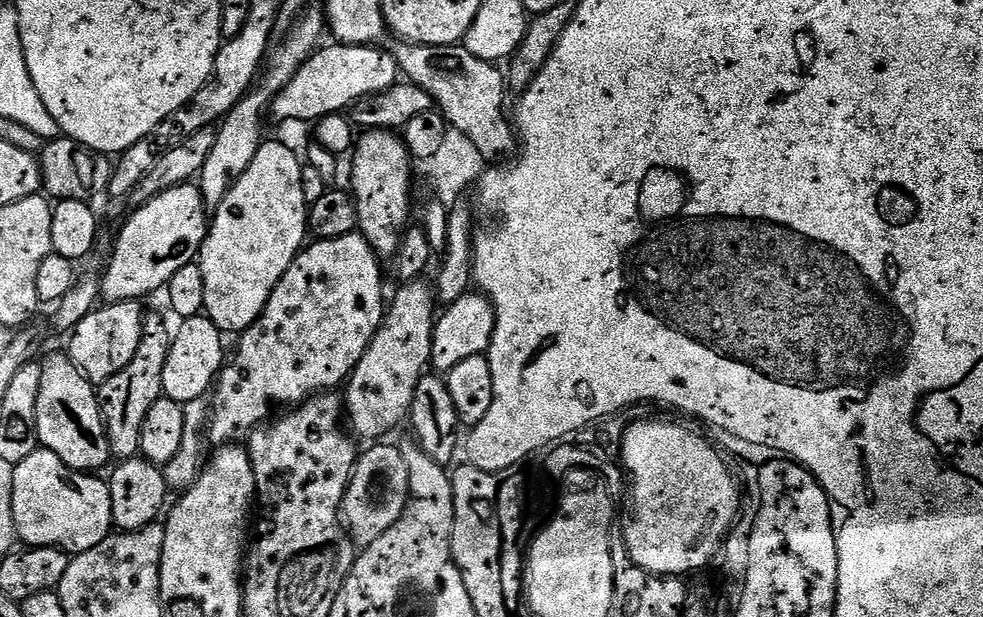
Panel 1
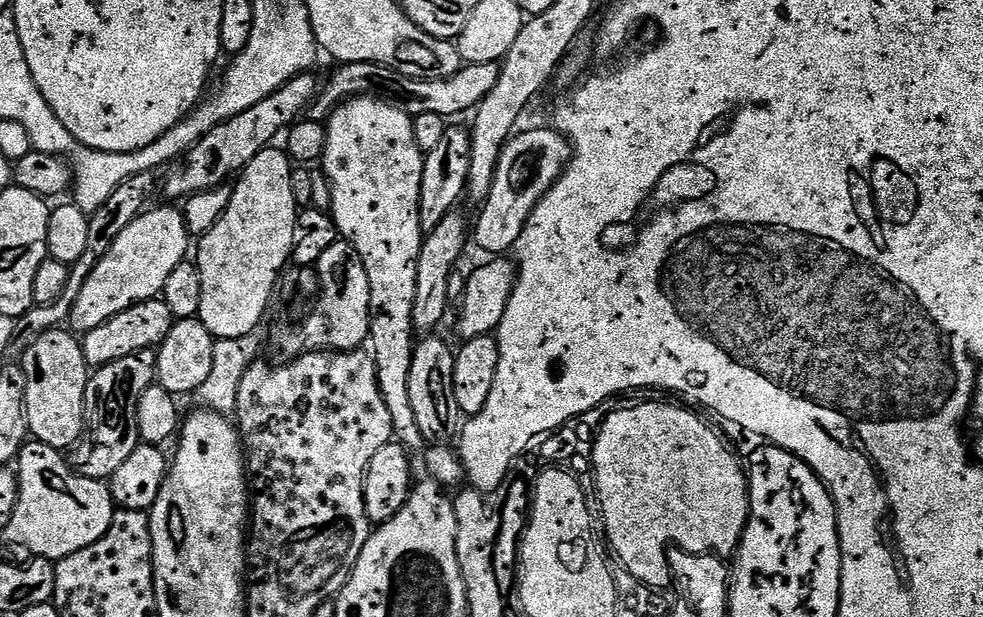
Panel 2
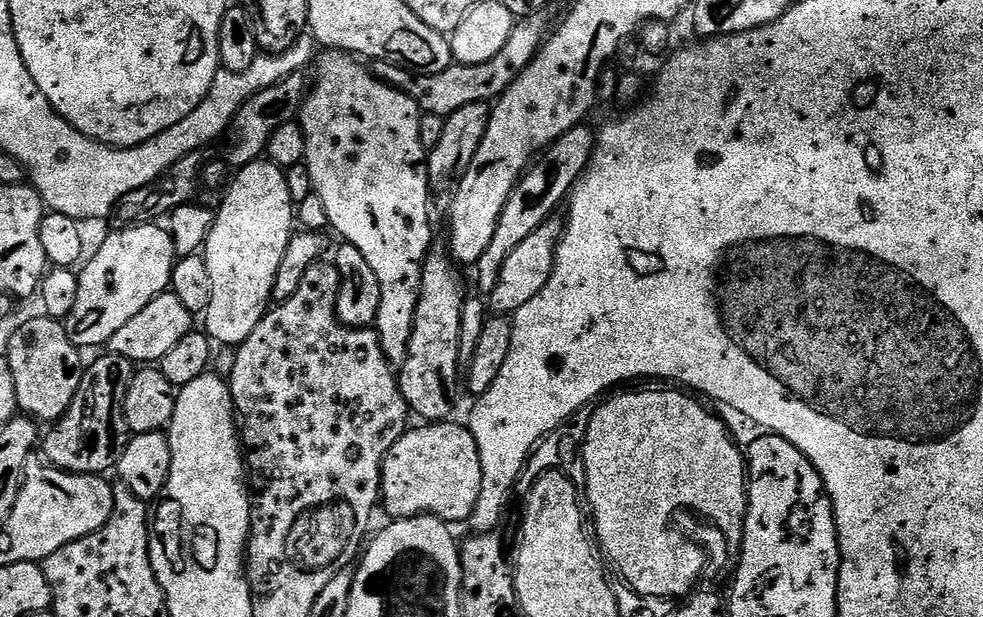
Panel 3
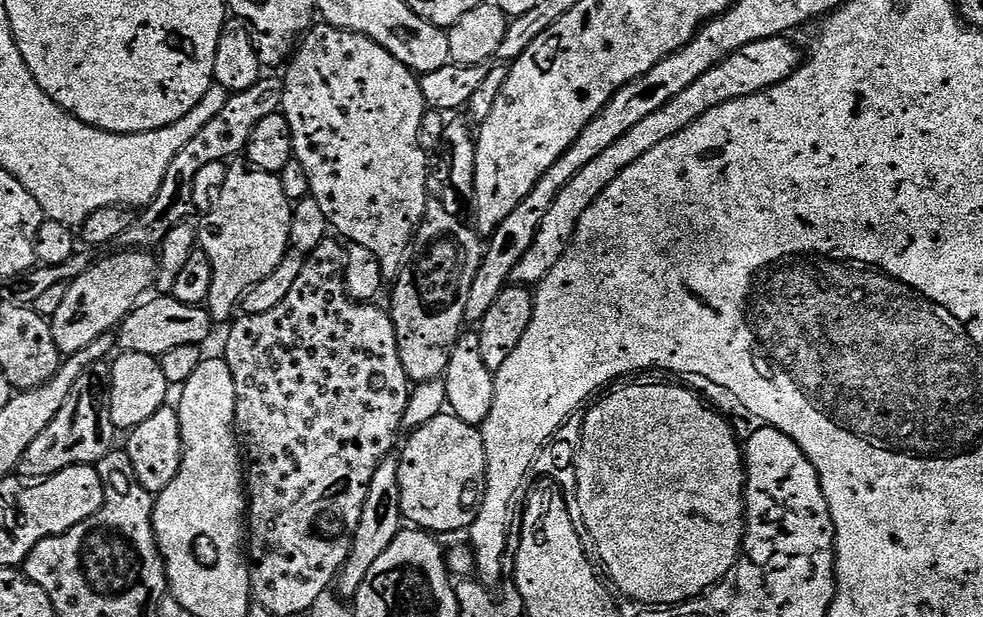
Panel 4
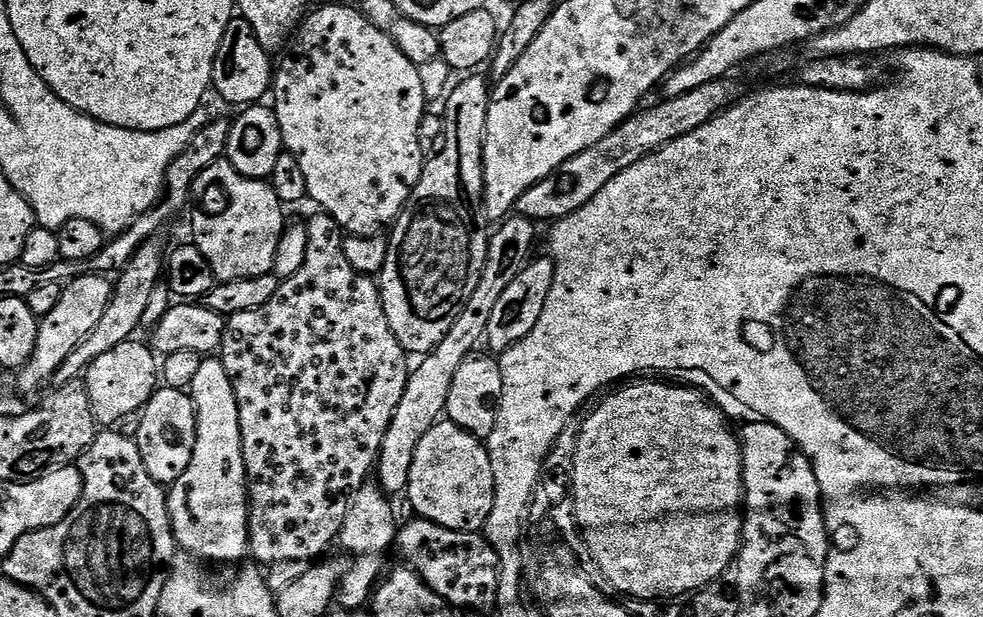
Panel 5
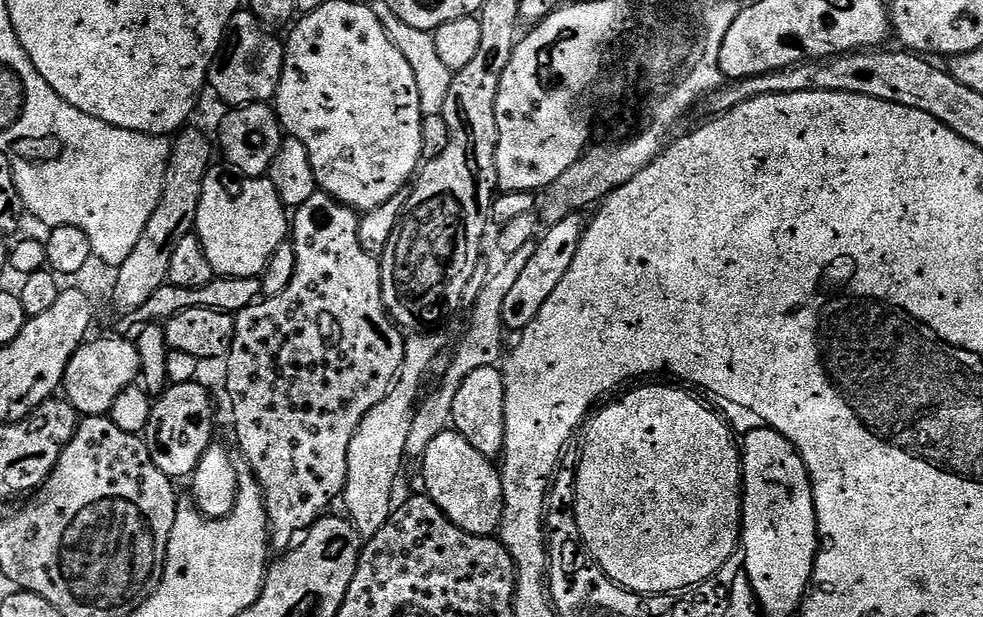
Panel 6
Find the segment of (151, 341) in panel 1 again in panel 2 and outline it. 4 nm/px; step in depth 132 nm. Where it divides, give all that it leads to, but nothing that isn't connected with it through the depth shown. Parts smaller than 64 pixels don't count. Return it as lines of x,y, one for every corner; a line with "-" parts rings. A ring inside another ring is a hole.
149,350
118,358
106,366
95,369
89,375
86,386
86,436
92,439
92,448
81,443
71,453
70,467
73,472
91,480
111,481
114,470
134,454
141,444
138,434
138,398
156,378
156,352

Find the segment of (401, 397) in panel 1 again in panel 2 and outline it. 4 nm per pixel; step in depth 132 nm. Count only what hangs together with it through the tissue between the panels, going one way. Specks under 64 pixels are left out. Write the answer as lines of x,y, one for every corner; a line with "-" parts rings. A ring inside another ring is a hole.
453,210
446,218
442,218
440,225
424,237
424,245
420,248
418,258
418,282
414,290
414,318
412,327
417,333
432,334
436,327
444,320
448,312
450,301
450,274
457,271
460,255
464,247
470,244
470,224
464,221
460,210

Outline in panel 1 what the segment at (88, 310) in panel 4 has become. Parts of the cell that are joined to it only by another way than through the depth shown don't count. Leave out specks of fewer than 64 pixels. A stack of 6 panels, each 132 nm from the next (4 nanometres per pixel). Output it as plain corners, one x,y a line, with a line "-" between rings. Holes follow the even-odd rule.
189,182
158,194
150,202
139,205
136,213
124,224
116,249
108,260
100,281
100,294
107,303
127,300
143,301
144,296
163,289
182,270
200,255
200,247
210,227
210,216
199,187

